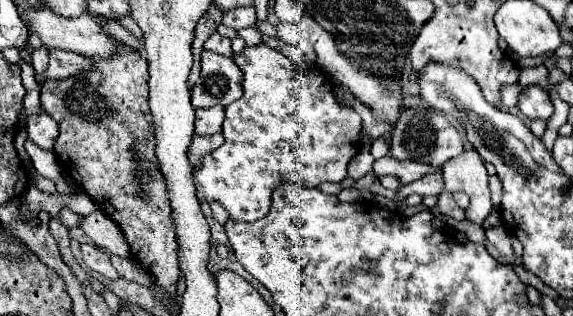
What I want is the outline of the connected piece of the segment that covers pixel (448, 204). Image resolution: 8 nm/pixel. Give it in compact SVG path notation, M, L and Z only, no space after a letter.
M441 192L441 194L439 194L437 208L439 208L443 214L453 216L455 220L465 220L465 210L461 210L461 208L455 204L453 196L451 196L451 194L447 194L447 192Z

